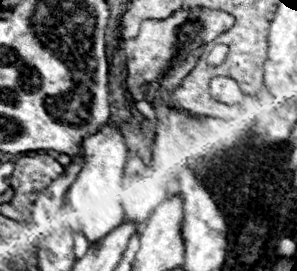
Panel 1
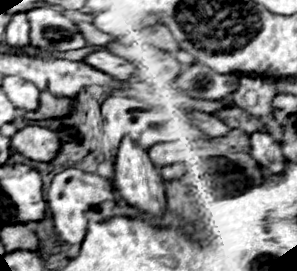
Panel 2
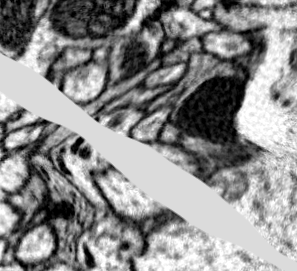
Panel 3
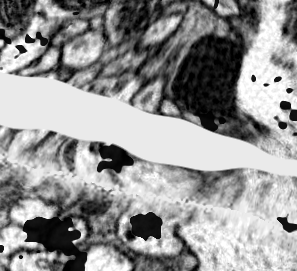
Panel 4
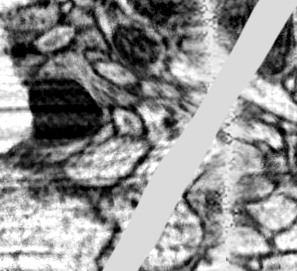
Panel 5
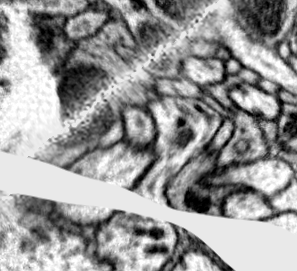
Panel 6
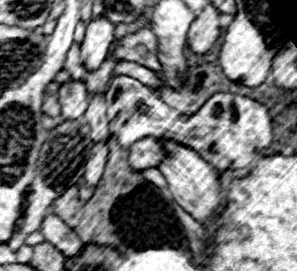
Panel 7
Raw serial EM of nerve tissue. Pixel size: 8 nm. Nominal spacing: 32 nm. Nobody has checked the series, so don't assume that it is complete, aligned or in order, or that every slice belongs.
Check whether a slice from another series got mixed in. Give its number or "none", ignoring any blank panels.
1

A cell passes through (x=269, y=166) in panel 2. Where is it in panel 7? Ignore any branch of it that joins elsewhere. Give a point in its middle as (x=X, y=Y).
(x=55, y=231)

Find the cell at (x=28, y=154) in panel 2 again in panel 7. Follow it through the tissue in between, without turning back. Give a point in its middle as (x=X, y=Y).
(x=203, y=34)

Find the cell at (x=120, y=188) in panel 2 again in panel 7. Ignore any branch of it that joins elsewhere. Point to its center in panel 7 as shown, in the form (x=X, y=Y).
(x=195, y=184)

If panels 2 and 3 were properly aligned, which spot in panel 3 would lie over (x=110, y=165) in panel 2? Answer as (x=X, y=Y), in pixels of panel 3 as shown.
(x=101, y=205)

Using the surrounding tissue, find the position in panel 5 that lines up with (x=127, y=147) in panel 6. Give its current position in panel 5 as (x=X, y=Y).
(x=119, y=142)

